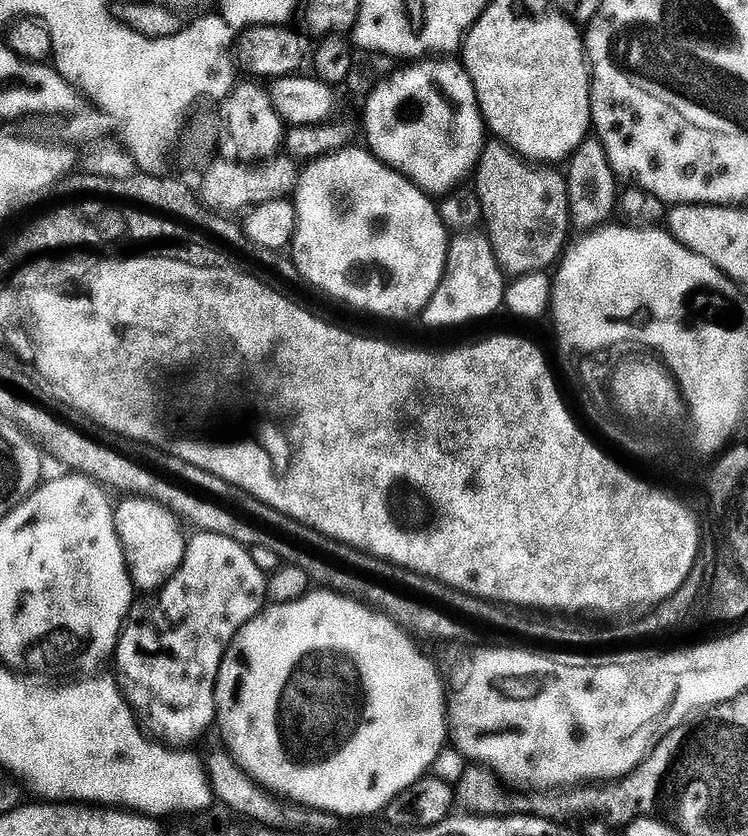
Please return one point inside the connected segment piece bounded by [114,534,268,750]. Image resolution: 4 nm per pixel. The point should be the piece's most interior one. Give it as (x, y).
(173, 643)

